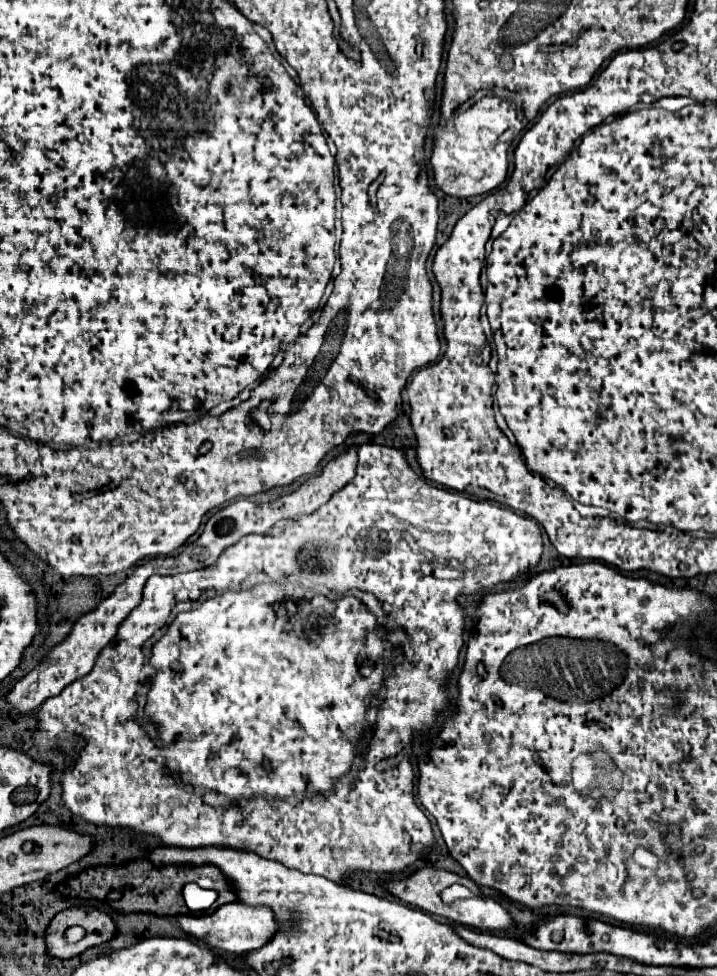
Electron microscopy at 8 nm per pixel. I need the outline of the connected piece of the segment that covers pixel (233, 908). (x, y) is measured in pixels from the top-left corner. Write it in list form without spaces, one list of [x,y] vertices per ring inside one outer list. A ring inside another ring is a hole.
[[[225,904],[221,908],[217,908],[215,912],[203,914],[203,916],[179,916],[179,926],[193,934],[195,938],[199,938],[201,942],[219,948],[223,952],[253,952],[257,948],[263,948],[267,944],[267,940],[271,940],[279,928],[277,920],[275,920],[275,912],[271,908],[265,906],[249,906],[249,904]]]

